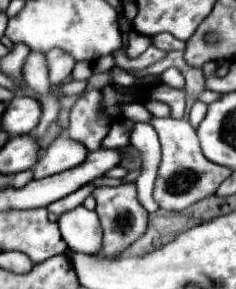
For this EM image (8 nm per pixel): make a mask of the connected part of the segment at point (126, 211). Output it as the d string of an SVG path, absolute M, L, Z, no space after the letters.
M121 184L121 186L101 186L99 190L93 192L97 200L95 212L99 214L101 228L103 228L103 246L101 254L93 254L95 258L115 258L123 250L127 250L141 234L145 234L147 226L147 210L137 202L137 188L131 184Z

